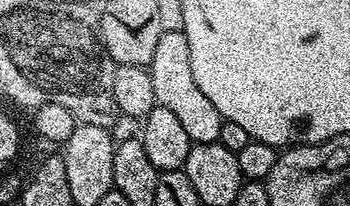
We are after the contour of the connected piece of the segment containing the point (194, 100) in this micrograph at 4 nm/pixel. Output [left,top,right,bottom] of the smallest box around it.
[148,31,223,145]

